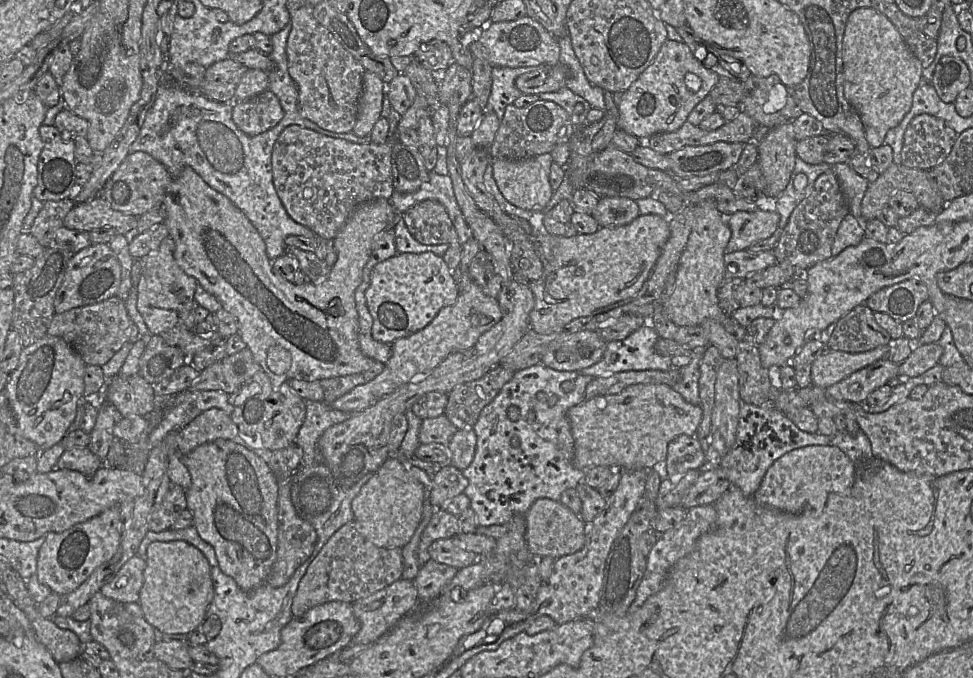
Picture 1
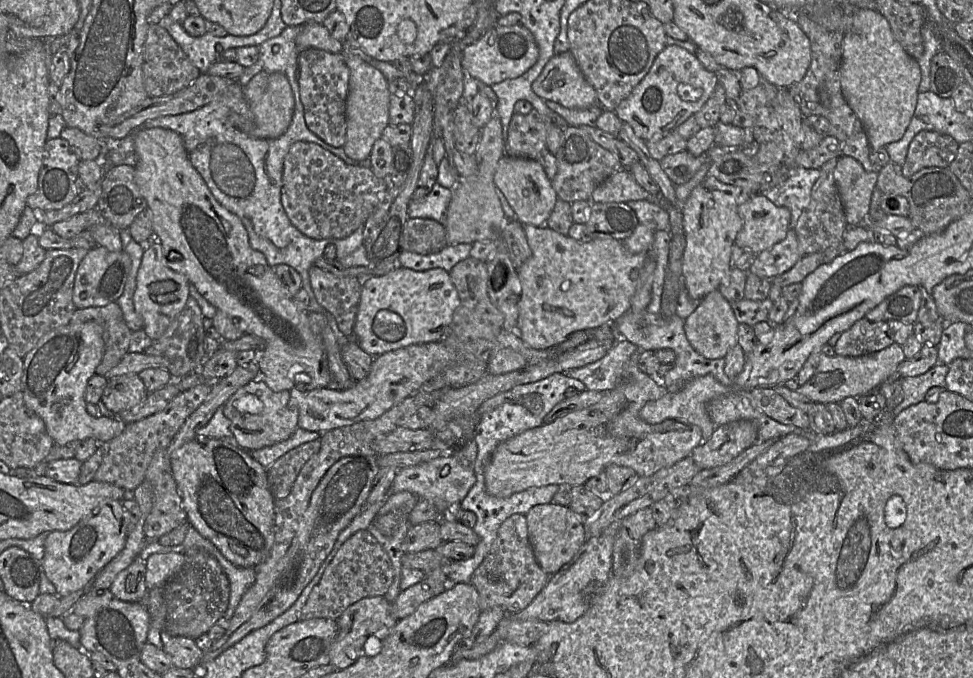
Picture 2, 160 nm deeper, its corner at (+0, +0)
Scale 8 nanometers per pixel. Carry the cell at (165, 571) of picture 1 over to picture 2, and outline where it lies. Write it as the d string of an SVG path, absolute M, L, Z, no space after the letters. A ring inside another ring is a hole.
M154 553L146 560L145 581L148 590L163 586L185 564L182 553Z

